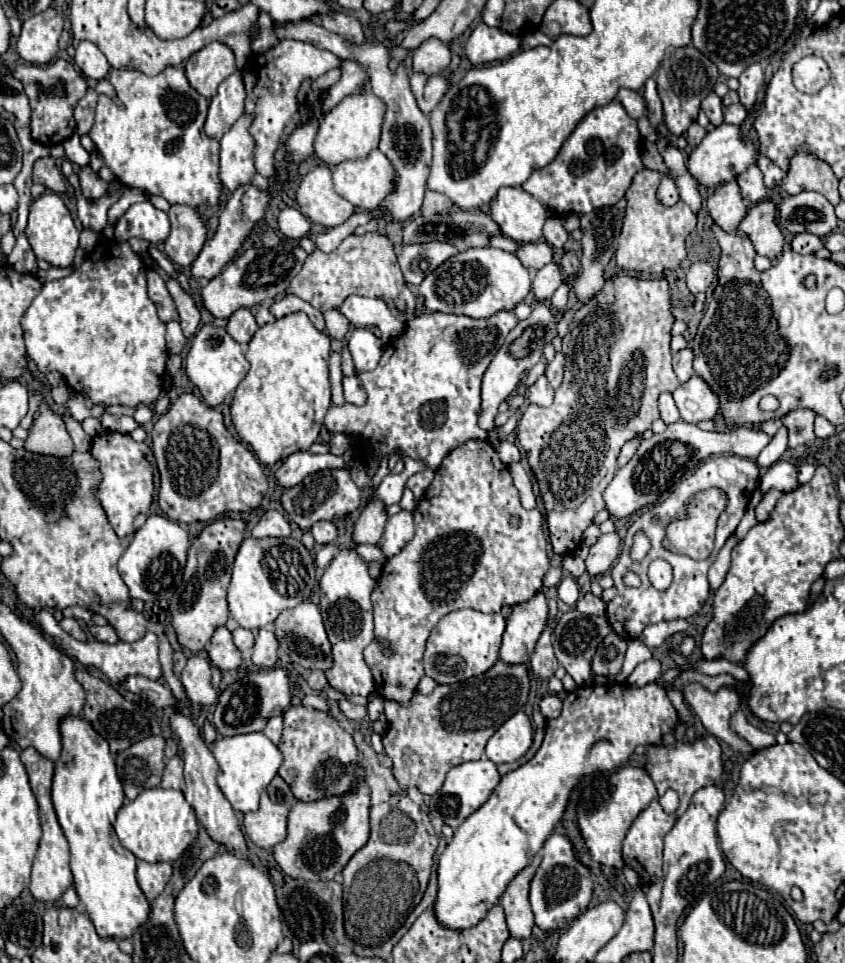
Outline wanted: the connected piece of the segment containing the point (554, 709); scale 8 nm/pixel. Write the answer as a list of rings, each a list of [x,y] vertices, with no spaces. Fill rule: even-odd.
[[[546,694],[542,700],[540,700],[540,712],[546,716],[546,718],[556,718],[562,710],[562,700],[556,696],[556,694]]]

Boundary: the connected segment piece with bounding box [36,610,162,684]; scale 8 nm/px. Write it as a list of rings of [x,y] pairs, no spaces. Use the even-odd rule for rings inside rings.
[[[46,610],[36,614],[36,624],[42,628],[44,634],[52,636],[64,648],[66,654],[80,660],[84,666],[94,666],[94,668],[102,670],[116,684],[120,684],[130,674],[140,674],[140,676],[146,676],[146,678],[152,678],[152,680],[158,680],[162,676],[162,668],[160,668],[160,660],[158,660],[158,636],[152,634],[152,632],[148,632],[144,638],[140,638],[136,642],[130,642],[130,644],[120,642],[120,640],[116,644],[104,644],[104,642],[98,642],[98,640],[90,640],[90,642],[74,640],[70,634],[66,634],[60,628],[60,624],[54,620],[54,616]]]

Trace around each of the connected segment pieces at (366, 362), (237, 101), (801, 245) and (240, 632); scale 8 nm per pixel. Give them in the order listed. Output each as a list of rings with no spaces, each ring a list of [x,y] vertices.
[[[356,328],[348,340],[348,348],[354,358],[356,372],[362,374],[366,370],[374,370],[382,356],[382,340],[376,338],[366,328]]]
[[[234,72],[220,84],[218,94],[210,100],[208,118],[204,124],[208,138],[220,140],[232,128],[232,124],[244,114],[244,96],[240,72]]]
[[[802,232],[802,234],[796,234],[790,242],[792,250],[798,252],[798,254],[814,254],[816,250],[822,248],[822,240],[816,236],[816,234],[810,234],[810,232]]]
[[[236,628],[232,632],[232,638],[234,638],[234,644],[238,650],[250,650],[254,646],[254,634],[246,628]]]

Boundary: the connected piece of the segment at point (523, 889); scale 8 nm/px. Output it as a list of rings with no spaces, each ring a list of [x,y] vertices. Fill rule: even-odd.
[[[536,854],[534,860],[530,862],[530,866],[526,866],[522,872],[518,872],[516,878],[504,890],[504,894],[500,896],[500,904],[506,912],[510,936],[514,936],[518,940],[530,938],[532,928],[534,928],[534,914],[530,908],[528,892],[530,892],[530,880],[532,880],[536,868],[540,866],[540,862],[542,862],[542,856]]]

